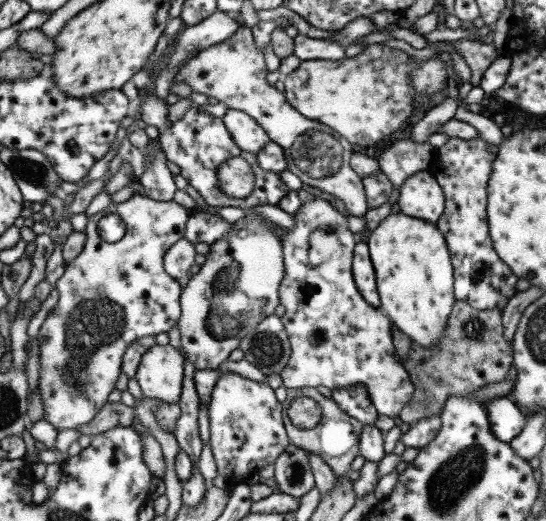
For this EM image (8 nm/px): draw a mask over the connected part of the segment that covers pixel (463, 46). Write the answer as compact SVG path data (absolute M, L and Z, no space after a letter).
M470 39L445 41L452 49L455 49L465 61L470 70L470 84L478 86L483 71L496 58L495 48L492 43L486 44L481 41L472 41Z

